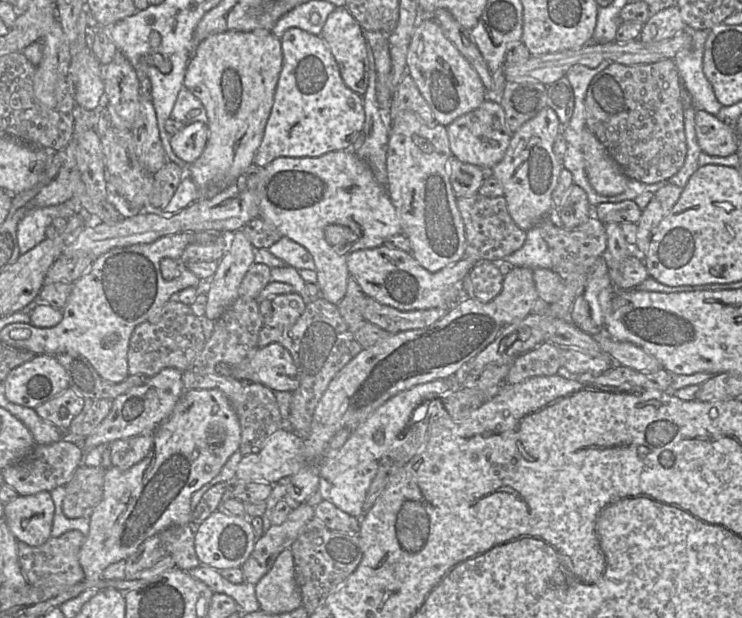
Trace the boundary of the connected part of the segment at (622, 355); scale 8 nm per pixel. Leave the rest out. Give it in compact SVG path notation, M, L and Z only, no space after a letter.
M605 329L594 337L604 354L608 355L615 365L643 372L657 372L662 369L661 363L654 356L635 344L614 340Z

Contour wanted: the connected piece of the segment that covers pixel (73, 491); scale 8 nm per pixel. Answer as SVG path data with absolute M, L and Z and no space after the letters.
M80 465L64 485L63 513L70 519L89 517L103 498L104 476L108 468Z

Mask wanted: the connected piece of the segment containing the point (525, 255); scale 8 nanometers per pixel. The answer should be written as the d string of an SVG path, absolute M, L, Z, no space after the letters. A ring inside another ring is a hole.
M539 225L526 231L526 239L522 247L515 252L499 259L499 265L503 265L505 274L510 267L528 267L531 270L537 268L552 269L552 259L549 248L541 235Z

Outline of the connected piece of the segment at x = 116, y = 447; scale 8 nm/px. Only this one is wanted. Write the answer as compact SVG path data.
M140 435L111 442L110 467L124 471L139 463L152 450L153 439L153 435Z

